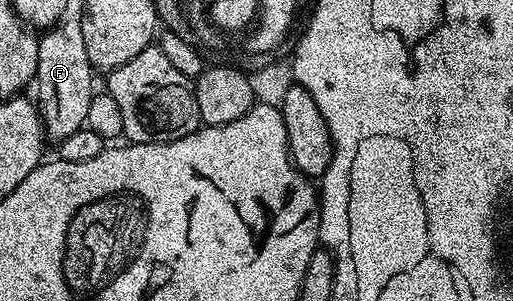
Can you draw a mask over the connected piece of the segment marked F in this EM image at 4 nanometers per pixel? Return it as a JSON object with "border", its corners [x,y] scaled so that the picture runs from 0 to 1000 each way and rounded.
{"border":[[[125,60],[76,116],[64,302],[76,312],[72,352],[86,452],[101,468],[135,455],[135,442],[150,442],[150,429],[170,419],[173,336],[189,309],[187,252],[173,203],[173,173],[166,163],[162,80],[152,60],[138,60]]]}

